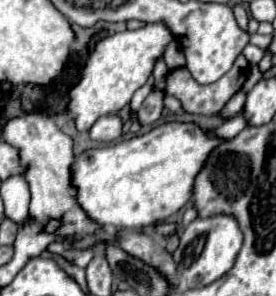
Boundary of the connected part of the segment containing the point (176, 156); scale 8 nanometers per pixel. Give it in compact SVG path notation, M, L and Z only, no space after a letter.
M167 122L147 134L117 142L113 146L91 148L89 152L77 156L77 162L73 164L73 184L79 190L77 200L83 210L101 226L121 226L129 230L151 226L153 222L173 216L191 200L195 178L203 168L203 162L207 162L211 150L215 150L219 142L225 142L225 138L213 134L213 130L199 128L195 122Z

